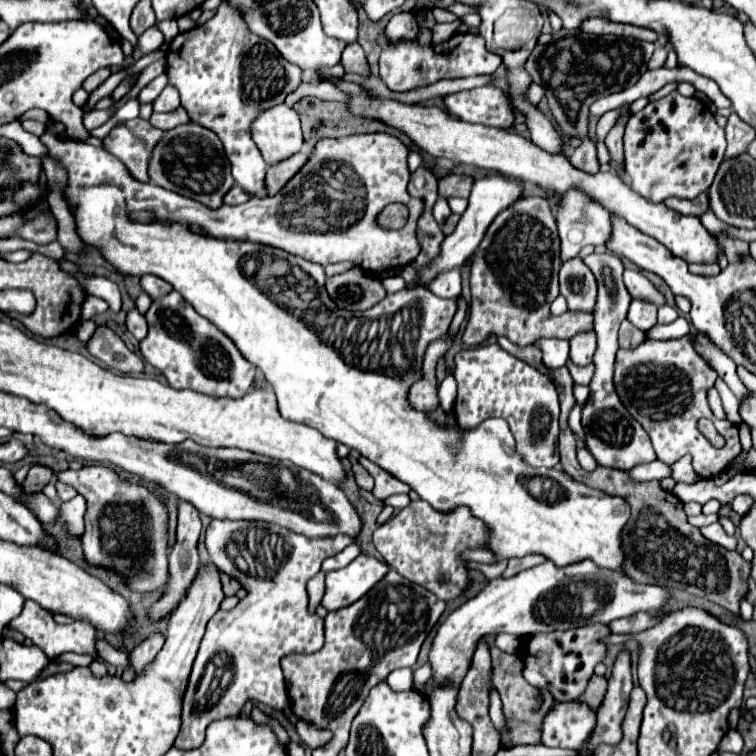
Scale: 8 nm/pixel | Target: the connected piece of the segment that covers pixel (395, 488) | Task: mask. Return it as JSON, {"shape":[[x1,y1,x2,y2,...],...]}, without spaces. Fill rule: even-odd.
{"shape":[[359,457,357,461,359,461,359,463,371,473,371,477,375,479,375,487,373,487,371,493,373,493,377,499,385,499,385,497,389,497,389,495,393,495,393,493,409,493,409,491,411,491,405,483,397,481,393,475,385,473,379,465,373,465,369,459]]}

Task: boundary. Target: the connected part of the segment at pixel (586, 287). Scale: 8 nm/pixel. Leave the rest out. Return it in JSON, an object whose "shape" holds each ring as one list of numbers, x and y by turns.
{"shape":[[575,257,573,261,567,261,559,271,559,285,561,295,567,299,569,309,577,311,593,311,593,301,597,299,597,283,593,273,587,269,587,265]]}

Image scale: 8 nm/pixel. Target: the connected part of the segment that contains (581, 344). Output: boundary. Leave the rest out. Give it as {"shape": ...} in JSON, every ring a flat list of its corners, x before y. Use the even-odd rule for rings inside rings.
{"shape":[[589,329,589,331,579,331,577,335,573,335,569,339,569,357,575,365,587,365,591,363,593,359,593,353,597,349,597,343,595,343,595,331]]}

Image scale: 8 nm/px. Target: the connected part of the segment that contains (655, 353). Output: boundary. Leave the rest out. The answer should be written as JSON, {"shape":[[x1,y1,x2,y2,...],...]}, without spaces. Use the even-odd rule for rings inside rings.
{"shape":[[685,335,681,339,669,339,669,341,653,341,645,339,641,345,633,349,619,349,617,361,615,361,615,391,627,411,645,427,647,435,653,441,653,449,657,453,657,459,673,465,683,455,691,455,691,463,697,475,703,479,713,479,721,471,727,469,729,461,739,453,739,431,737,425,731,421,719,421,713,417,709,403,707,403,707,391,713,387,717,379,717,373,693,353,691,335],[701,417,707,417,713,421,715,429,725,437,725,447,715,449,707,437,697,429,697,421]]}

